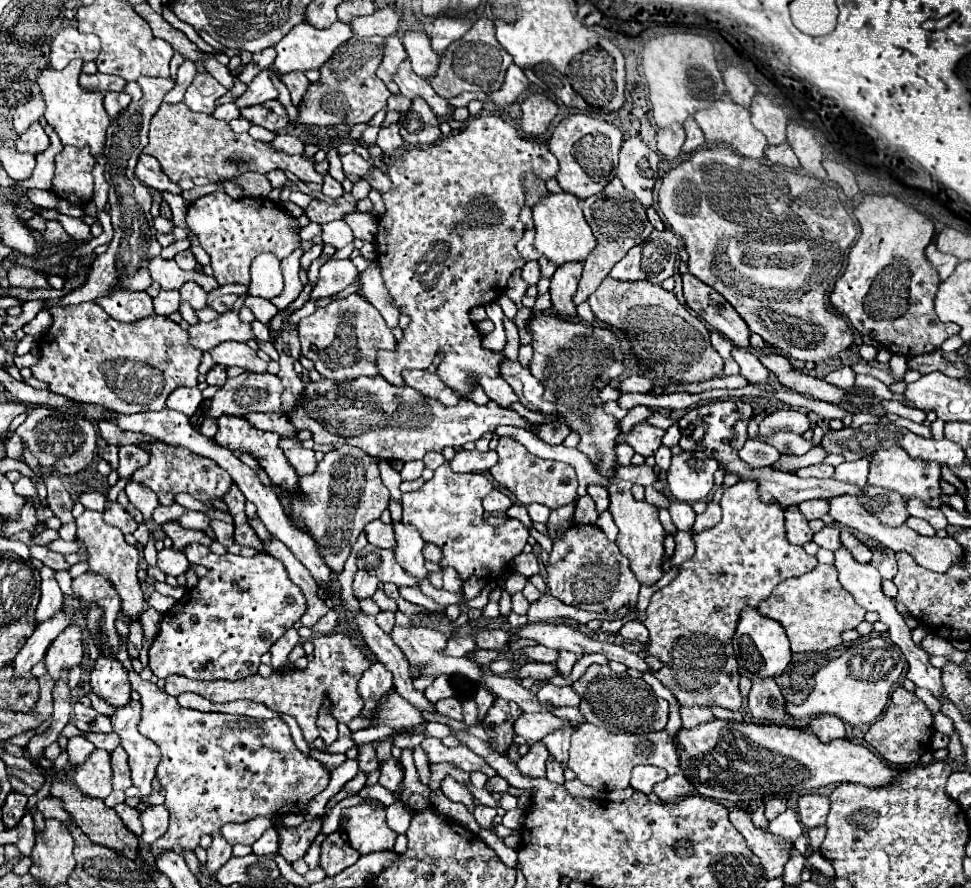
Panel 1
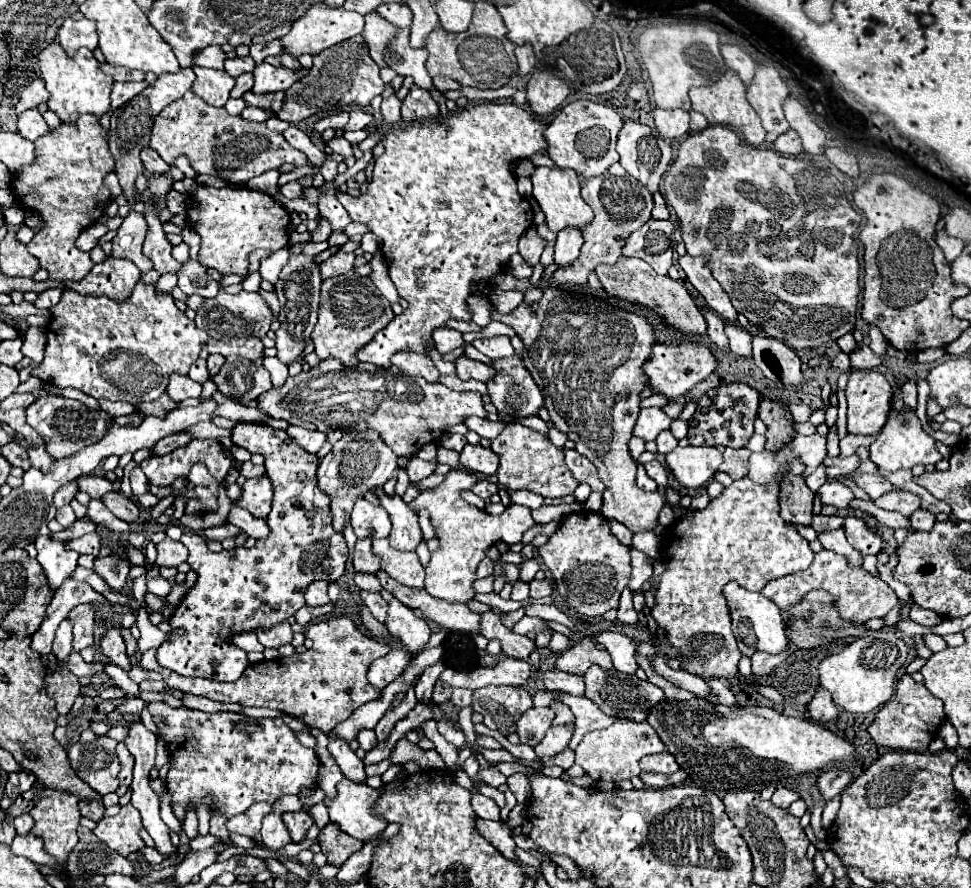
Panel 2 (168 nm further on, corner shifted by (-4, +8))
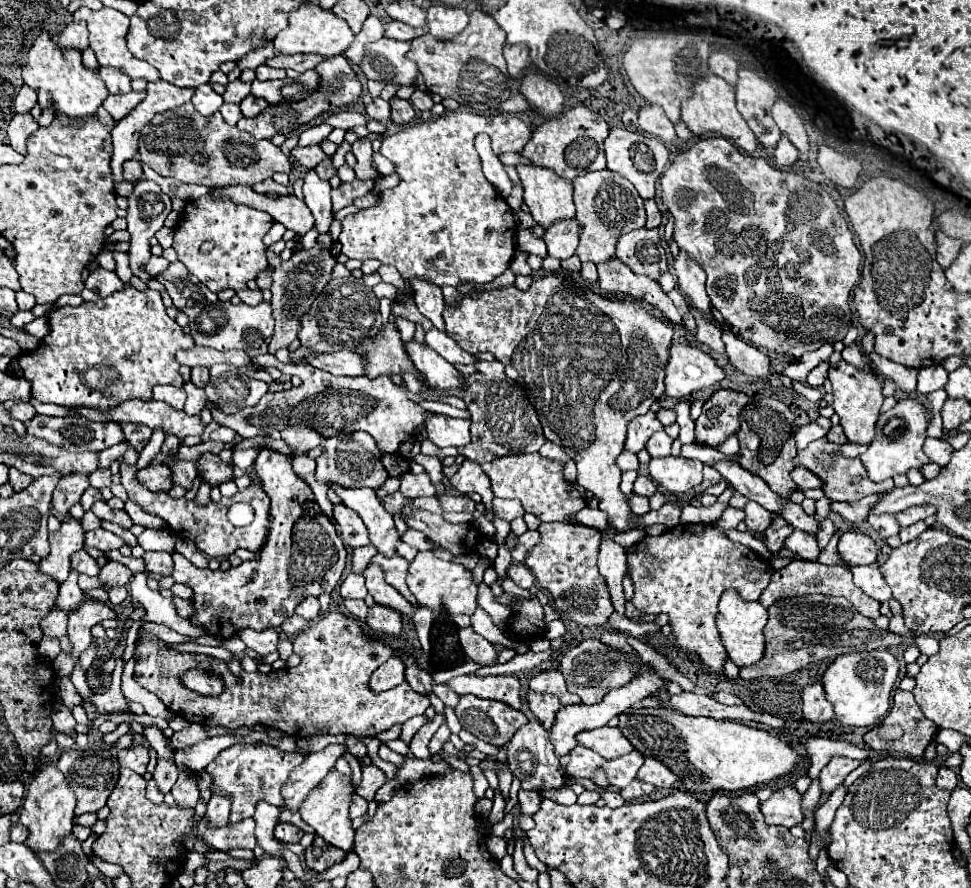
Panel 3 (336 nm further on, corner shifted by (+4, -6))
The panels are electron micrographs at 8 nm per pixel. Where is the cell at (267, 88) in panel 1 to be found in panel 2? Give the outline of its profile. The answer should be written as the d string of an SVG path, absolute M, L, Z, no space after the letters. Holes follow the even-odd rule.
M267 62L257 64L257 68L253 70L255 74L255 86L253 92L255 94L265 94L265 92L277 92L277 90L287 90L293 82L301 80L309 70L301 68L301 70L287 70L283 66L275 68Z

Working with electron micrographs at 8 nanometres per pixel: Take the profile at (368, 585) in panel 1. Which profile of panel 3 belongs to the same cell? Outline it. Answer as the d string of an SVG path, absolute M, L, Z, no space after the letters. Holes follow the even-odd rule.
M371 544L361 546L361 548L355 548L355 550L353 550L353 556L351 556L353 572L355 572L355 574L363 574L365 568L367 568L367 564L369 564L369 560L371 560L375 554L377 554L377 550L375 550L375 546L371 546Z

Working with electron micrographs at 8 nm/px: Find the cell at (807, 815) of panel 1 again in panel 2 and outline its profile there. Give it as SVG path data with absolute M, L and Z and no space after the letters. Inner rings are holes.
M829 768L829 770L823 770L821 776L817 778L817 786L823 794L825 800L831 800L833 796L837 796L851 780L851 772L849 770L841 770L841 768Z

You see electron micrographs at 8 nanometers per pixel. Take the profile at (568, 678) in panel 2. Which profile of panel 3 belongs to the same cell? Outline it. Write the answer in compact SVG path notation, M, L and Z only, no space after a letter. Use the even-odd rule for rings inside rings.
M549 670L549 672L541 672L535 678L531 678L529 688L537 694L555 694L563 706L569 704L579 704L581 698L577 694L571 694L563 682L563 674L559 674L559 670Z

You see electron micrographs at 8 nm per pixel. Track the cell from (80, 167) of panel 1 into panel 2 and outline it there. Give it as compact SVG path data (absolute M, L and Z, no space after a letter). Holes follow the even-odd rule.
M83 114L75 124L61 124L37 138L35 160L11 174L15 200L43 220L43 228L27 244L27 250L49 272L49 280L79 282L95 266L87 252L75 248L75 240L105 214L111 192L103 180L109 172L115 172L115 160L109 152L107 132L101 128L97 116Z

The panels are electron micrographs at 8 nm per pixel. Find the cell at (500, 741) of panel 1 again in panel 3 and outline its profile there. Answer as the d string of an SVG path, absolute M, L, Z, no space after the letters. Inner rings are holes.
M473 694L461 696L459 704L455 706L455 714L463 730L493 746L505 746L519 726L527 722L527 716L521 710L511 708L505 702L483 700Z

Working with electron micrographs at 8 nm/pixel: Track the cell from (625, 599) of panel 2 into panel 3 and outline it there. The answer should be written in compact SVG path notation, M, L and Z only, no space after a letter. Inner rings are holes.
M607 530L609 534L603 532L601 538L601 552L599 552L599 572L605 576L607 586L611 590L611 600L613 600L613 608L617 614L625 614L625 596L623 596L623 588L621 588L621 580L627 572L627 556L625 556L625 548L615 544L611 540L611 536L615 534L615 530Z

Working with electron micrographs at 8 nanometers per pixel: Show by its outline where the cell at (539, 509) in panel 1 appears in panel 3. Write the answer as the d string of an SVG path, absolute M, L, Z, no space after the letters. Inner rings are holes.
M495 498L493 500L493 508L495 508L495 514L507 522L513 522L515 518L523 518L525 516L525 510L521 506L521 502L517 500L501 500L501 498Z

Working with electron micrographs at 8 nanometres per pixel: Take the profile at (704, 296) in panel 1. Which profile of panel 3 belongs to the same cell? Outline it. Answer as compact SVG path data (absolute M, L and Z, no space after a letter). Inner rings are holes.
M679 252L679 258L675 260L673 268L679 280L679 290L687 296L689 304L703 312L709 320L713 320L713 308L705 292L705 272L695 262L691 262L683 252Z

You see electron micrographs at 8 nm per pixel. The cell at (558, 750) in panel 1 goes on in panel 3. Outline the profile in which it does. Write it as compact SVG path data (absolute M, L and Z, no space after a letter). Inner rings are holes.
M529 692L527 694L527 700L529 700L529 710L535 714L535 718L547 730L551 730L551 726L555 722L555 714L561 708L559 698L555 698L553 694L535 694L535 692Z

